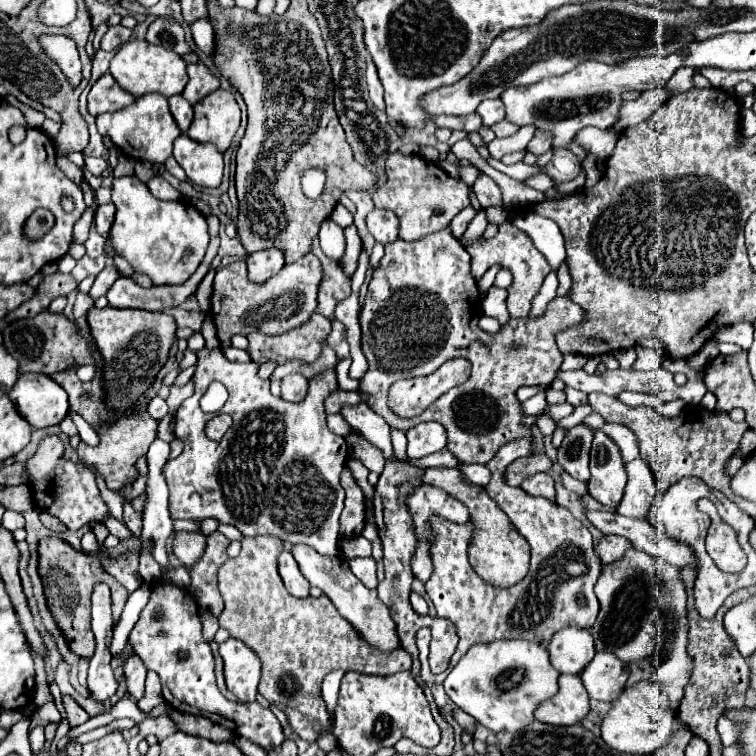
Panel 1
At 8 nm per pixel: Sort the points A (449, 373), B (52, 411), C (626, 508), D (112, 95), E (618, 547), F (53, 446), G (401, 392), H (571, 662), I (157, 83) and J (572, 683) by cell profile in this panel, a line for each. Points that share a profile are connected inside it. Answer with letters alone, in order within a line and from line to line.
A G
B
C
D
E
F
H
I
J

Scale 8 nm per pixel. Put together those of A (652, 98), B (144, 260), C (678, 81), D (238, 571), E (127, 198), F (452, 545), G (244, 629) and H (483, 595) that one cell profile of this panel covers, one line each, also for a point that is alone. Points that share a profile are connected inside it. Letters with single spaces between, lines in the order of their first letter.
A
B E
C
D G
F H

